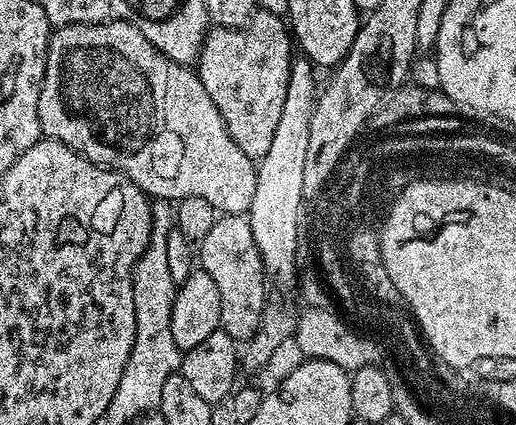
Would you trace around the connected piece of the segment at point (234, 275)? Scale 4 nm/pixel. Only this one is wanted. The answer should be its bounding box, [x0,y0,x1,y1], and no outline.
[198,214,268,341]

